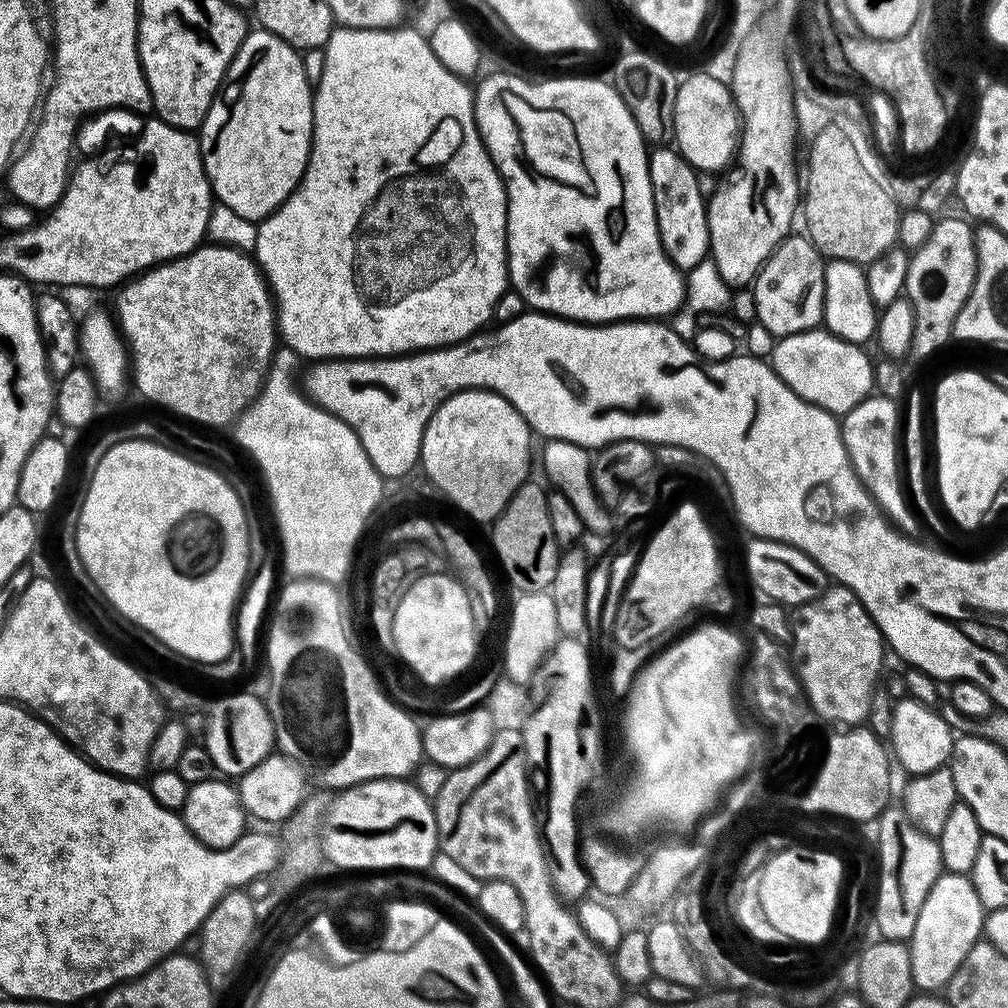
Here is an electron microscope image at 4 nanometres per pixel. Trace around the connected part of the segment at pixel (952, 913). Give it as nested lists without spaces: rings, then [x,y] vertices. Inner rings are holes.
[[[945,871],[934,882],[922,910],[918,913],[918,926],[910,941],[908,953],[912,963],[912,983],[920,990],[943,989],[948,979],[962,966],[966,954],[981,939],[986,909],[967,875]]]

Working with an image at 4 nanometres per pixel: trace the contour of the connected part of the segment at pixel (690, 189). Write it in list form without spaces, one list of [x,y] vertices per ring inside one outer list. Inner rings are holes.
[[[656,146],[649,151],[648,173],[654,194],[656,225],[664,253],[675,268],[687,274],[710,256],[708,206],[706,192],[700,189],[701,177],[697,169],[693,168],[672,146]]]

